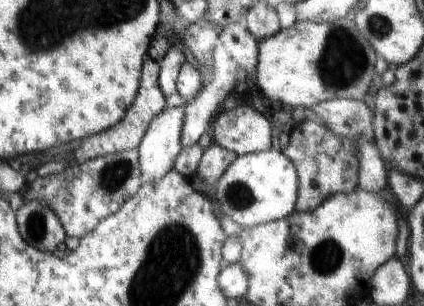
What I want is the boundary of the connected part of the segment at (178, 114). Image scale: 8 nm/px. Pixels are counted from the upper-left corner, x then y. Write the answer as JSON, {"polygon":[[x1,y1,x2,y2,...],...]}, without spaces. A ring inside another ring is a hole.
{"polygon":[[168,107,153,117,138,146,140,179,158,181,174,167,182,151,180,136,185,107]]}

